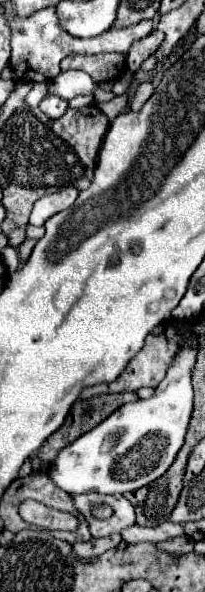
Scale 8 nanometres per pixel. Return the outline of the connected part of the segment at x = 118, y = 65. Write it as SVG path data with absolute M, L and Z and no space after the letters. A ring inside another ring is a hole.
M116 52L96 54L96 56L70 54L62 60L62 70L68 70L68 68L78 68L88 72L94 82L118 80L124 70L124 54L116 54Z

